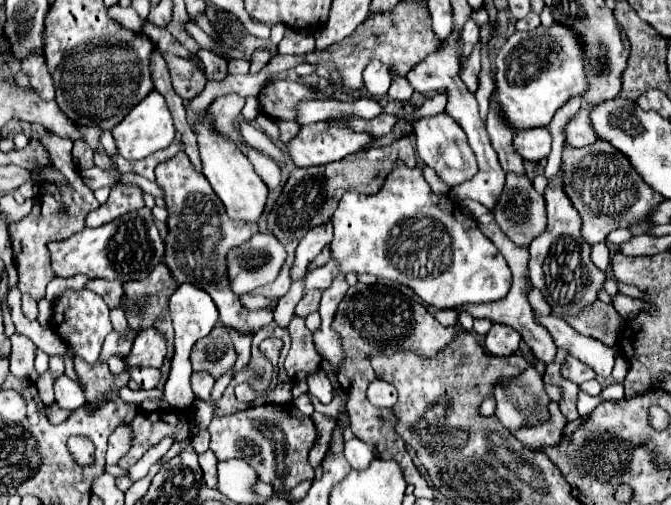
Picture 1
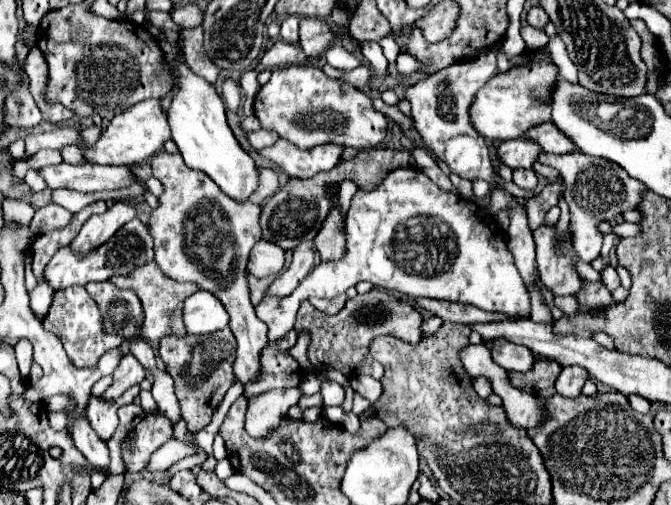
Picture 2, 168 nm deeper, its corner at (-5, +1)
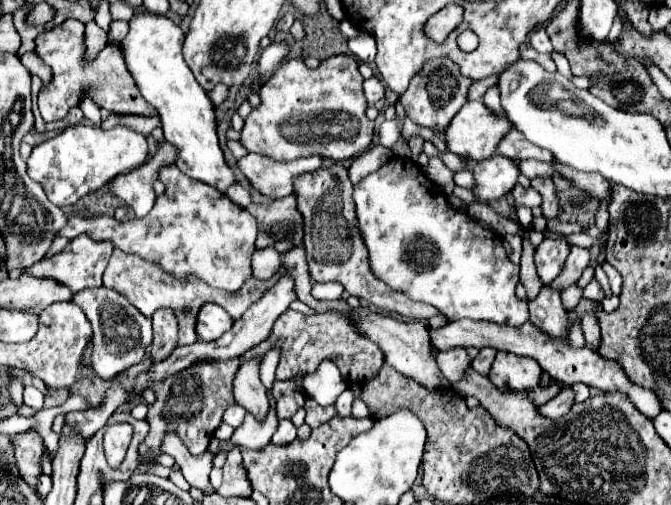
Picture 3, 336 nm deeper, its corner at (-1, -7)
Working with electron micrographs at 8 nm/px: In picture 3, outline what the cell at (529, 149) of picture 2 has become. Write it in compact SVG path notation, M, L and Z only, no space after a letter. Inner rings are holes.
M500 155L476 163L472 173L476 185L472 187L472 193L480 203L492 203L510 193L520 175L516 169L516 161Z

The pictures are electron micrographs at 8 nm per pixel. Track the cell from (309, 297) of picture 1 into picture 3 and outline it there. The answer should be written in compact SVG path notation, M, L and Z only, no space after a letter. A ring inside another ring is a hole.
M288 309L276 319L272 327L272 335L264 339L264 343L252 347L252 351L248 351L244 359L256 359L256 357L262 359L272 347L280 349L276 379L292 379L298 373L302 375L314 373L316 367L322 363L322 359L332 359L346 381L370 381L372 377L378 375L382 367L382 351L374 343L364 339L354 329L350 319L340 313L322 313L322 315L306 317L302 313Z

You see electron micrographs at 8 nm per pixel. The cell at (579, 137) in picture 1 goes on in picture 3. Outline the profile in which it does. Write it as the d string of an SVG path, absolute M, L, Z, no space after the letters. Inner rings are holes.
M510 129L506 133L506 137L500 141L498 155L508 157L508 159L536 159L536 161L554 161L554 157L550 155L550 151L544 151L532 143L528 143L524 139L524 135L520 135L520 131Z

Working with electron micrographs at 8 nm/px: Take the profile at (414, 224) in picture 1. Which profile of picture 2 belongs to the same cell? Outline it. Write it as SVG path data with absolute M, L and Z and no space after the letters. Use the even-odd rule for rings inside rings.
M406 167L392 171L378 189L374 191L356 191L352 197L350 211L346 215L346 253L338 261L324 261L314 267L312 273L296 287L296 291L284 299L264 297L256 305L256 315L268 325L268 341L276 341L286 335L296 321L296 311L302 301L310 297L334 299L344 293L348 287L370 281L376 287L396 289L410 297L428 297L428 299L446 299L460 301L484 311L498 311L506 315L524 315L530 313L528 291L522 283L522 277L514 265L514 257L508 251L506 235L502 229L494 227L492 215L468 199L460 199L454 193L442 191L422 169Z

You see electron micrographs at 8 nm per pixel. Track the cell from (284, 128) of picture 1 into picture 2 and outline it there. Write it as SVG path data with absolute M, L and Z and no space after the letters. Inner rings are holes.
M268 129L252 131L252 133L248 135L248 141L250 141L250 145L252 145L254 149L264 149L264 147L268 147L268 145L276 143L276 139L280 139L280 137L278 137L278 133L268 131Z

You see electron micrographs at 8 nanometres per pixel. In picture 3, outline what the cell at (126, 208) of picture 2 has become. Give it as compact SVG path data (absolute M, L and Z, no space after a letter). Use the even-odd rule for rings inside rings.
M80 235L80 237L72 239L68 243L68 247L64 247L64 251L60 251L60 255L52 255L52 259L42 259L38 263L34 263L32 267L28 267L28 271L10 271L10 277L16 279L22 273L28 273L32 277L58 279L58 283L72 289L72 293L78 293L78 291L88 289L88 287L100 287L102 285L102 273L108 265L112 249L114 249L114 245L108 241L94 241L88 235Z

